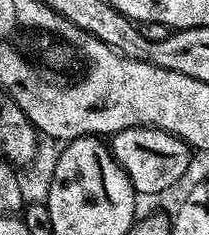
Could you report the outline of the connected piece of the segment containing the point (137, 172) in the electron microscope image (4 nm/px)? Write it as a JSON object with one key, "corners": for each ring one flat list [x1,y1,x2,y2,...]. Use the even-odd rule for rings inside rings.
{"corners":[[130,127,116,131,110,136,109,146,140,196,159,195,169,190,191,167,191,144,159,127]]}

